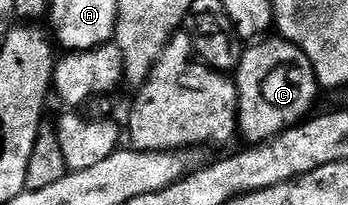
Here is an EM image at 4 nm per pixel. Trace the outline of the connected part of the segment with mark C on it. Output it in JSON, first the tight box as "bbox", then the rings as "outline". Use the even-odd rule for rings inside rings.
{"bbox":[234,36,322,144],"outline":[[[279,36],[272,37],[249,45],[234,72],[238,88],[238,134],[248,144],[267,142],[305,121],[313,113],[316,93],[322,90],[306,52]]]}

